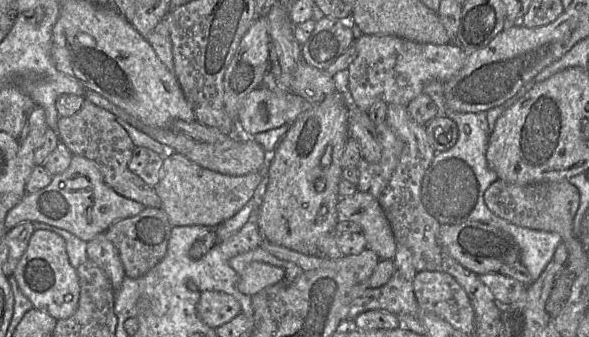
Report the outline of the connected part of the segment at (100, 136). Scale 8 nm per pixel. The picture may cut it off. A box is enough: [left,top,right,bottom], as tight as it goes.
[57,99,161,208]

